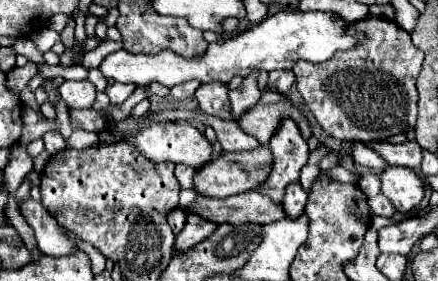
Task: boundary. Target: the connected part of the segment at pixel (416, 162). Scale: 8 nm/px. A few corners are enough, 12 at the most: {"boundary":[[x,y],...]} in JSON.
{"boundary":[[367,142],[391,166],[421,170],[417,142]]}

